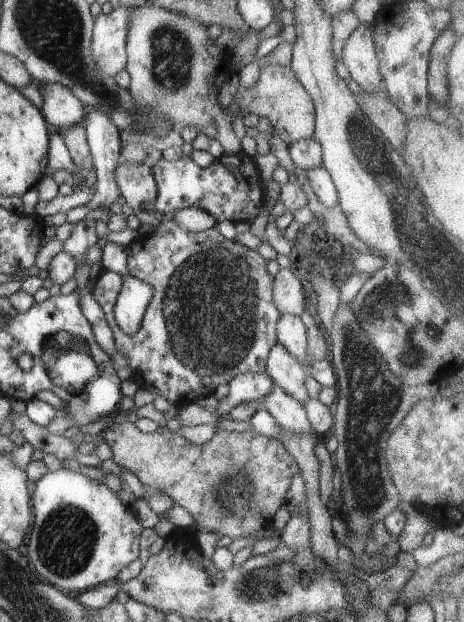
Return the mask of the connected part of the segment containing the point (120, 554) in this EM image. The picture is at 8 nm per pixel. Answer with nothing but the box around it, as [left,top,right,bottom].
[27,468,143,594]

